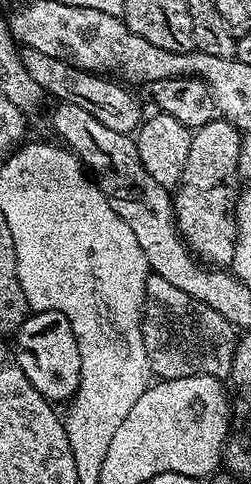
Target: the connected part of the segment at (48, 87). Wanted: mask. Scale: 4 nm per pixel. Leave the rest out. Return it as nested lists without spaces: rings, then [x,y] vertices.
[[[23,47],[20,54],[28,74],[35,79],[43,93],[54,96],[53,99],[63,103],[84,106],[104,126],[111,127],[112,130],[126,135],[135,133],[142,123],[144,111],[142,112],[137,98],[122,85],[112,81],[115,79],[96,73],[91,69],[79,68],[70,61],[62,60],[58,56],[43,54],[40,50]]]

